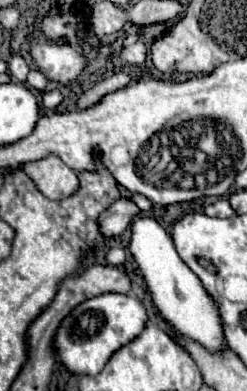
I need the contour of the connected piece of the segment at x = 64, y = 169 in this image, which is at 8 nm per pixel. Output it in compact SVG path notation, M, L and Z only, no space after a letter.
M48 156L38 162L30 162L22 168L36 188L50 200L64 200L80 188L80 180L72 168L68 168L58 156Z

